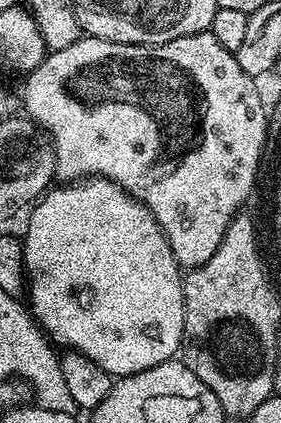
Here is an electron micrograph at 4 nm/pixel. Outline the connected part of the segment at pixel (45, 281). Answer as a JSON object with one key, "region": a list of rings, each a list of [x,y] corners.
{"region":[[[83,178],[69,184],[58,184],[46,191],[31,212],[27,234],[22,238],[22,255],[26,265],[26,290],[30,294],[29,309],[39,327],[48,335],[51,343],[59,347],[69,347],[75,354],[88,356],[92,364],[99,366],[111,376],[125,376],[144,372],[161,362],[171,361],[179,353],[184,332],[184,296],[182,295],[183,275],[164,232],[152,216],[152,212],[144,204],[140,204],[126,191],[121,190],[115,182],[107,178]]]}

